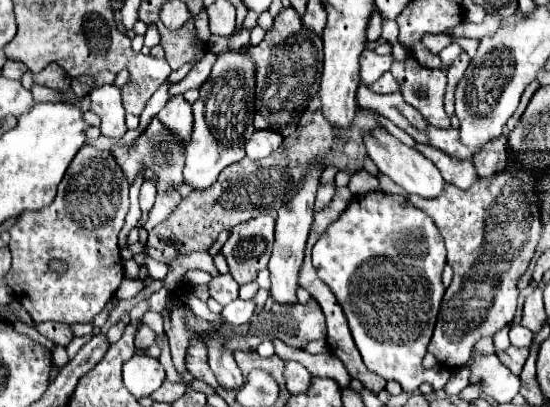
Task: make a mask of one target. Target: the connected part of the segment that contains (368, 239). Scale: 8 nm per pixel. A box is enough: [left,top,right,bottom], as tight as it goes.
[313,193,449,391]

